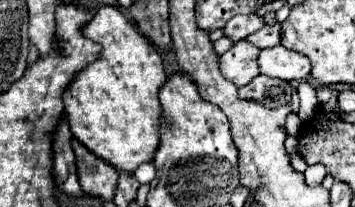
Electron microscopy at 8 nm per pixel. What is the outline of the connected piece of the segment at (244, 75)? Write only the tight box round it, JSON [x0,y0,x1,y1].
[220,41,260,87]

